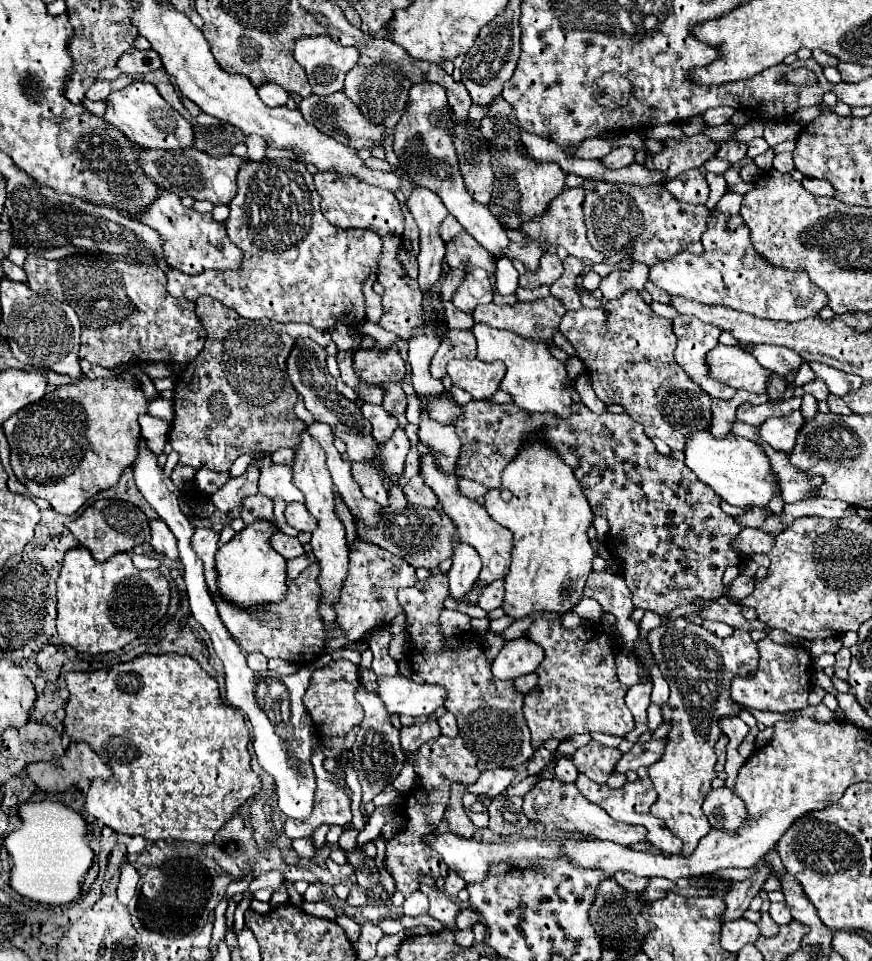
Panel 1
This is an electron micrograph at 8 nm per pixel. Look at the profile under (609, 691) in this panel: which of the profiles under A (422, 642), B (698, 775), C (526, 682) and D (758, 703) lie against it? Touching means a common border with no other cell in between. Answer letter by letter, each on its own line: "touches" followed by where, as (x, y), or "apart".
A: touches (526, 723)
B: apart
C: touches (534, 686)
D: apart

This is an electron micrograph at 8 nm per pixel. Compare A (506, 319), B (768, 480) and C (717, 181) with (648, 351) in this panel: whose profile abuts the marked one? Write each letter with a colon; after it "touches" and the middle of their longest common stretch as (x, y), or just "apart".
A: touches (560, 320)
B: touches (690, 432)
C: apart

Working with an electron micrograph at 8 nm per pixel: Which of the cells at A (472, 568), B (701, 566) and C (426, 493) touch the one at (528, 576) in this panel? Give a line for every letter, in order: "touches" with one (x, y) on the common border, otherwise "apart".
A: apart
B: touches (561, 458)
C: apart

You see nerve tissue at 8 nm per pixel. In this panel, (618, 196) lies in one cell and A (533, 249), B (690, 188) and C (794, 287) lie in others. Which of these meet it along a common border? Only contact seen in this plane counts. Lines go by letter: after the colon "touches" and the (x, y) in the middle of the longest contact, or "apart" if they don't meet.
A: touches (584, 223)
B: touches (679, 199)
C: touches (668, 258)

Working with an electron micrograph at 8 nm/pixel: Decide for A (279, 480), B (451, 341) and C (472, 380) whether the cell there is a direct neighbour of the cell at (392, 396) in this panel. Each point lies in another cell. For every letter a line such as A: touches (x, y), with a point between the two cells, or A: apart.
A: apart
B: apart
C: apart

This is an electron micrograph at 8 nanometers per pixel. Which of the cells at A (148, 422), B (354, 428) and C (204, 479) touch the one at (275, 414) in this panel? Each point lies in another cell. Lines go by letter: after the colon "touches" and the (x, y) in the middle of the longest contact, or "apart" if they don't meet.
A: touches (168, 432)
B: touches (288, 356)
C: touches (212, 469)

